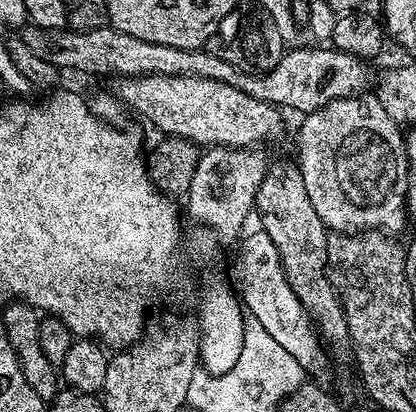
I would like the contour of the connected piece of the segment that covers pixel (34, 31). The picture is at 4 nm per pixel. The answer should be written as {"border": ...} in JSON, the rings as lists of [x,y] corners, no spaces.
{"border":[[[29,23],[23,29],[27,47],[35,51],[47,63],[57,66],[58,70],[74,69],[77,73],[90,73],[93,77],[141,77],[144,73],[178,73],[192,77],[210,77],[239,87],[247,95],[265,101],[268,105],[282,107],[290,105],[301,115],[314,113],[327,103],[339,101],[342,97],[360,94],[369,85],[369,69],[362,58],[355,54],[344,53],[334,47],[327,49],[293,49],[281,56],[281,62],[273,69],[258,75],[253,71],[236,69],[231,63],[219,59],[214,53],[200,49],[180,49],[163,47],[159,43],[143,43],[123,31],[106,27],[95,30],[44,29]]]}

